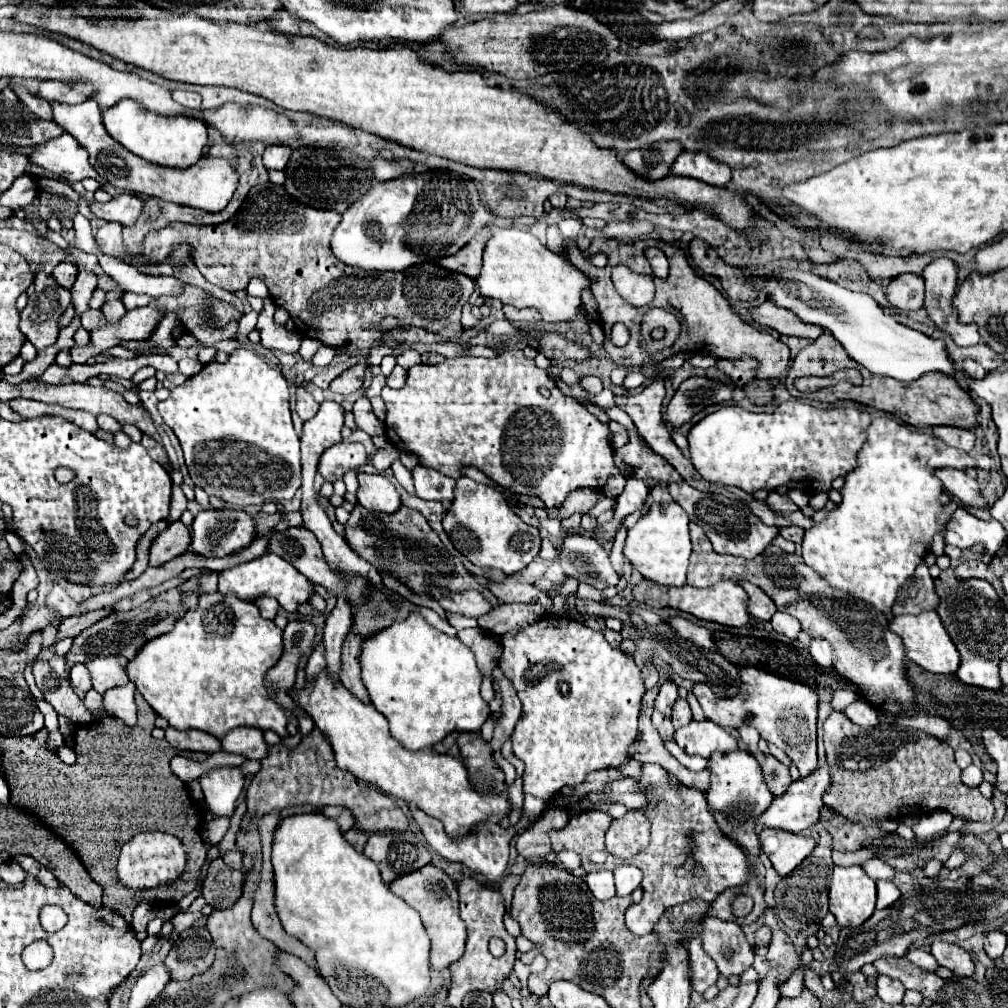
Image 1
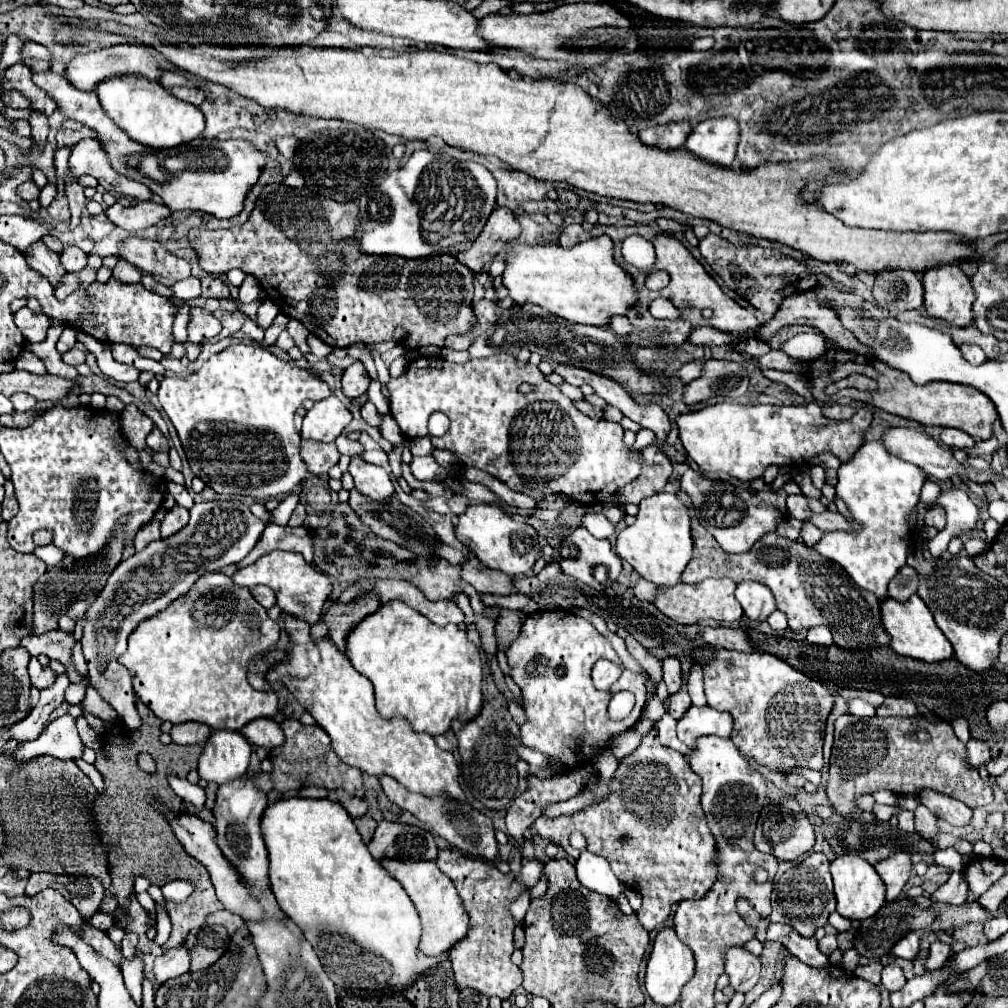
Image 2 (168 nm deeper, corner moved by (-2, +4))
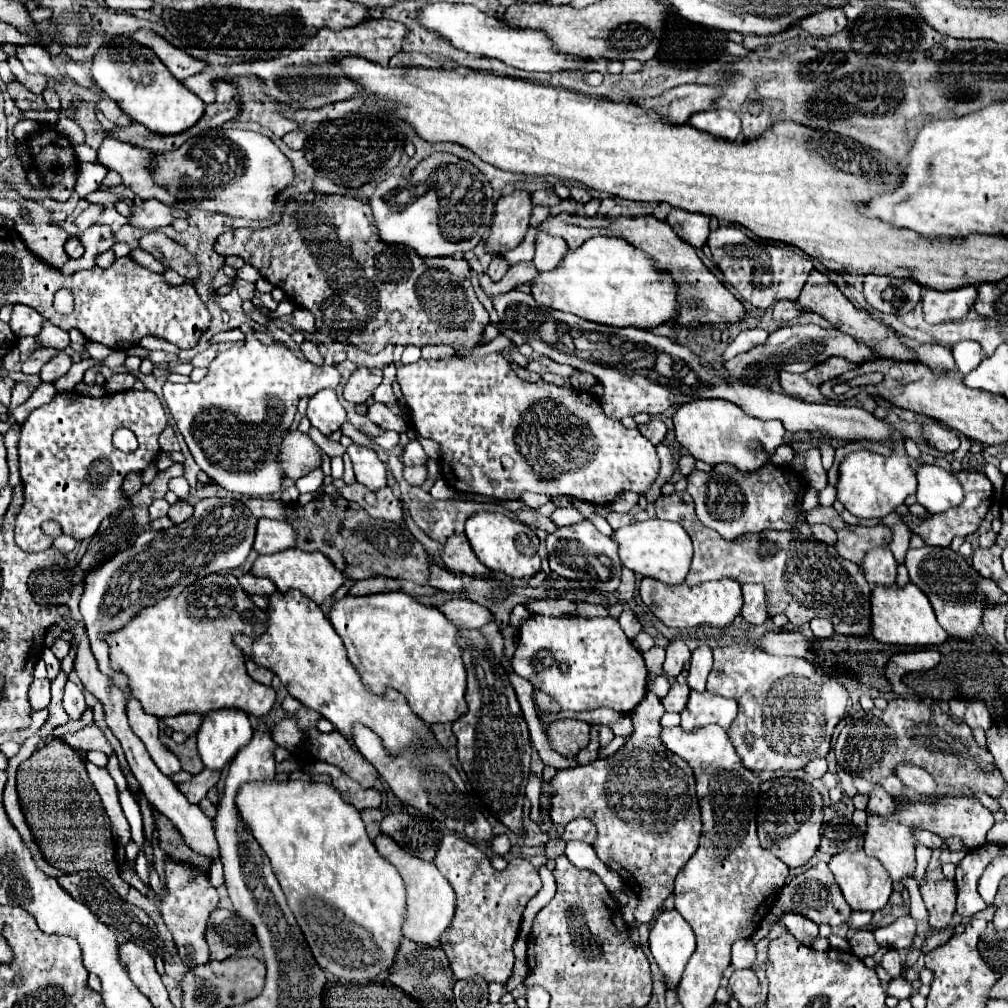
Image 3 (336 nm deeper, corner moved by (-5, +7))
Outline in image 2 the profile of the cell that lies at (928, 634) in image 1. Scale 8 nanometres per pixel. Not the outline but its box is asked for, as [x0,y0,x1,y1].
[881,594,953,662]

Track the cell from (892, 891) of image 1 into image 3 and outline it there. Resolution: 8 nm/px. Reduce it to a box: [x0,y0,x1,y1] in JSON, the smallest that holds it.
[864,795,994,881]

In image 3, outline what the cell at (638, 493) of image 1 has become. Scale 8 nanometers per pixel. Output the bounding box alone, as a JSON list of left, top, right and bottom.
[552,507,588,527]

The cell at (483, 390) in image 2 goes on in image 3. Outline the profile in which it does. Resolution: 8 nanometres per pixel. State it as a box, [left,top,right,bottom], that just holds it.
[396,353,660,505]

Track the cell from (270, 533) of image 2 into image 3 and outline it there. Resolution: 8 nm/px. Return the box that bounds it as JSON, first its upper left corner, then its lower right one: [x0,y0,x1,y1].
[254,519,296,555]

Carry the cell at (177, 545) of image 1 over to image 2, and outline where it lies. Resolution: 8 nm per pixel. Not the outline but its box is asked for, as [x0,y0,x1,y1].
[161,506,189,538]

